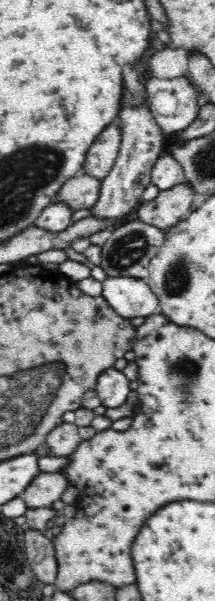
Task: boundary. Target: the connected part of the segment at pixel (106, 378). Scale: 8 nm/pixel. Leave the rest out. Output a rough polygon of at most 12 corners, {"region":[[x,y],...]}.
{"region":[[113,367],[97,379],[105,407],[118,408],[131,393],[129,379]]}

